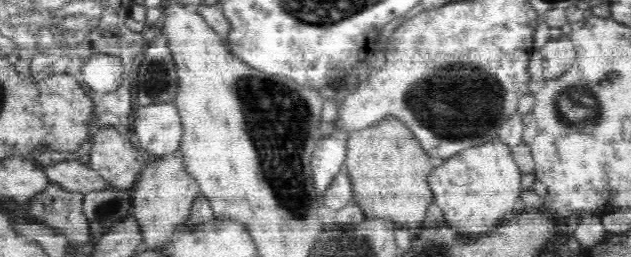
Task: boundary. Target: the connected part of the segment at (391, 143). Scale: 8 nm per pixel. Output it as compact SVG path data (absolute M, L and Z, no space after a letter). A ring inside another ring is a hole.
M394 114L386 115L368 129L349 133L346 151L344 169L351 177L353 201L364 214L362 220L386 218L414 235L434 197L428 179L435 167L411 128Z

